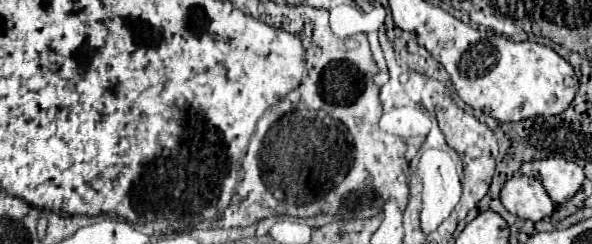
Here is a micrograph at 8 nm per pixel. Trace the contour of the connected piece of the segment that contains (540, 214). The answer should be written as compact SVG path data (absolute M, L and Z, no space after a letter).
M528 176L510 178L500 192L500 200L510 214L532 222L552 216L556 210L556 204L546 194L542 182Z

